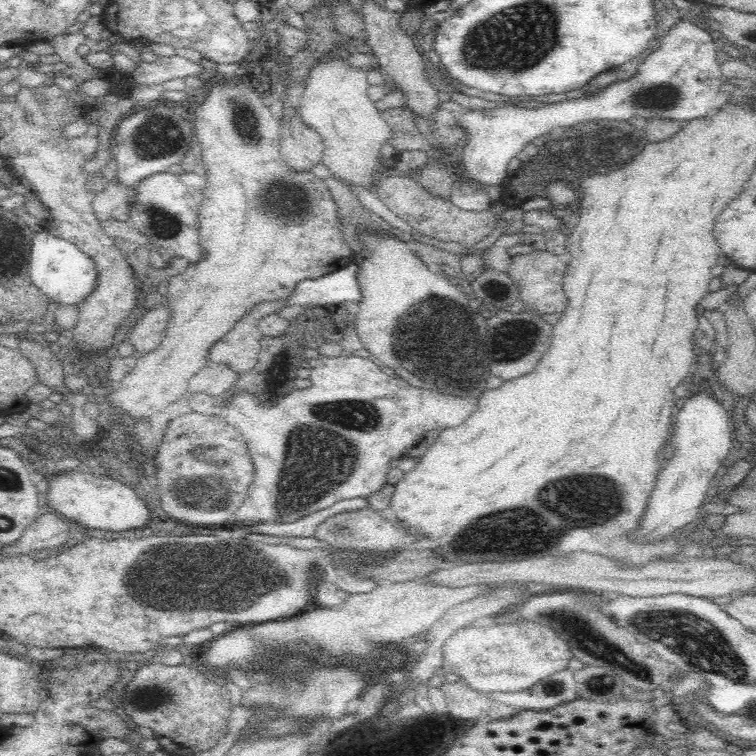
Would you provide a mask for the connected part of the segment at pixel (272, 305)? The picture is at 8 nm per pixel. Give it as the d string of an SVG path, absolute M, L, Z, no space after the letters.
M267 301L252 307L218 342L208 349L208 361L223 364L236 374L246 374L256 368L264 337L257 322L284 306L280 301Z

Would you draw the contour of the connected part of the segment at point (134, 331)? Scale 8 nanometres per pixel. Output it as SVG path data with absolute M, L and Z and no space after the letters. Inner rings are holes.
M165 304L158 308L145 310L143 316L131 327L126 340L134 346L135 350L139 350L142 355L158 350L169 317L170 308Z

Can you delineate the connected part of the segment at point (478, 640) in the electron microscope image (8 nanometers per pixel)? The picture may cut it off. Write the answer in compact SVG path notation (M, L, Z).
M482 616L472 626L452 634L444 642L444 646L442 646L443 666L449 674L454 673L464 678L468 686L478 692L494 692L494 690L514 692L531 687L541 678L566 668L571 654L568 652L567 643L558 638L554 631L530 621L524 621L521 625L499 625L495 620L497 617L486 618L486 616Z

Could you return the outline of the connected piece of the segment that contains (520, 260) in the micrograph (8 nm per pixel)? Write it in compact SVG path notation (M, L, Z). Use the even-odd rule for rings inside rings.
M538 250L529 254L514 255L510 258L510 270L508 275L514 280L514 284L520 289L521 302L531 312L539 314L562 313L567 307L569 300L564 293L562 282L566 268L569 264L567 257L549 253L546 250Z

